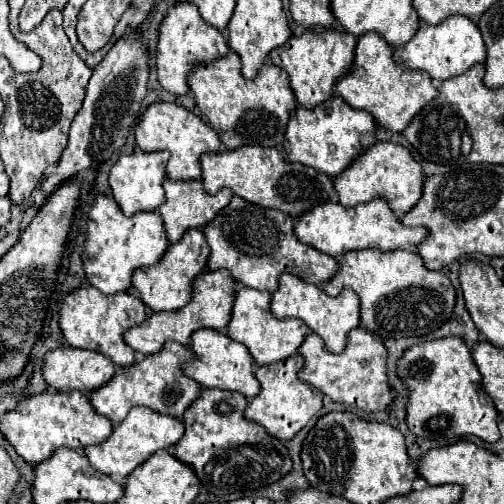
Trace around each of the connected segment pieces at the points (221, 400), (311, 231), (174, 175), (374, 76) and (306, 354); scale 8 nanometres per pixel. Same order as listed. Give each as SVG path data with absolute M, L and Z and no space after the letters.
M212 388L204 390L182 418L184 436L178 440L174 456L192 466L200 484L216 496L258 490L280 480L292 468L284 442L272 438L262 426L244 418L246 404L248 400L242 394Z
M328 200L296 218L296 238L334 258L340 258L340 254L344 252L362 250L362 248L372 248L380 252L392 252L398 248L414 250L424 240L424 236L426 230L422 228L406 228L392 214L392 210L388 210L388 204L384 200L372 200L352 208L344 208L338 202Z
M176 102L150 104L144 110L144 114L140 116L140 122L136 124L134 140L136 140L138 148L144 152L156 152L156 150L170 152L170 160L166 166L166 176L170 180L200 180L200 164L198 164L200 154L220 150L218 134L208 124L204 124L200 120L200 116L178 106Z
M372 32L358 38L352 68L336 82L336 92L352 108L370 112L376 124L390 132L402 132L412 120L412 114L416 114L424 102L436 98L434 82L426 74L408 74L408 70L400 70L400 66L392 62L392 46L388 46L380 34Z
M354 328L346 336L346 346L340 354L328 354L316 334L306 334L304 342L298 348L304 358L304 368L298 372L304 382L320 390L334 402L348 404L366 412L386 410L394 400L394 392L386 380L386 348L382 340L376 340L374 334L368 334L364 328Z

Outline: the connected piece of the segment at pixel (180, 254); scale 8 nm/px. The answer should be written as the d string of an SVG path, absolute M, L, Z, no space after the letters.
M190 228L184 232L180 242L170 244L164 252L164 256L158 260L154 266L138 268L132 274L132 288L138 292L140 300L144 306L148 306L152 312L162 312L162 310L178 310L186 306L186 302L192 296L192 280L206 270L206 260L208 260L210 248L204 242L204 234L198 228Z

